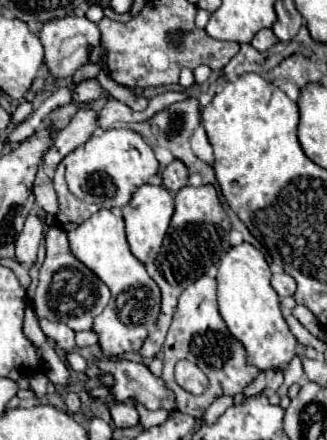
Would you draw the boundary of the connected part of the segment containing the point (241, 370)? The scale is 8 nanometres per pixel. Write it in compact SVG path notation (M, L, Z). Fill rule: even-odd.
M204 275L198 281L194 281L178 299L178 309L174 315L174 321L168 329L166 343L162 349L164 359L164 371L162 379L166 385L176 393L178 411L192 415L196 419L202 419L204 411L214 403L218 395L236 395L242 393L242 389L260 373L246 361L246 349L242 349L242 343L226 329L226 323L220 317L218 305L216 305L216 279ZM178 361L192 361L196 363L206 375L208 375L208 389L202 395L188 395L184 389L180 389L174 381L174 365Z

